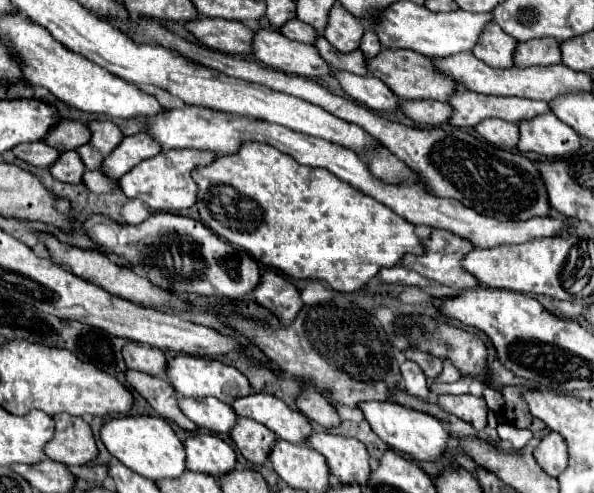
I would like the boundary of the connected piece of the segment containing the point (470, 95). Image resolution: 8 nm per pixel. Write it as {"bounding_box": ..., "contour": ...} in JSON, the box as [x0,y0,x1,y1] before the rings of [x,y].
{"bounding_box":[448,90,550,128],"contour":[[[456,90],[448,98],[448,104],[452,106],[452,116],[448,124],[456,128],[476,126],[480,120],[486,118],[500,118],[516,124],[524,118],[534,118],[538,114],[550,112],[548,102],[536,102],[512,96],[486,96],[470,90]]]}

